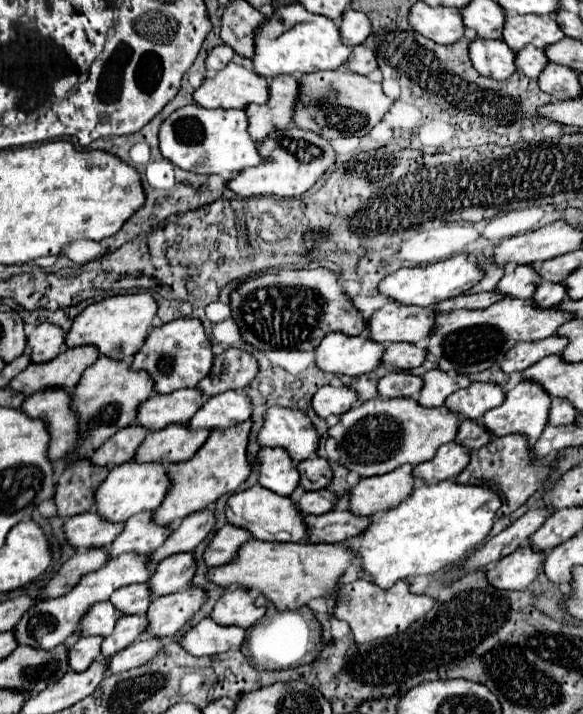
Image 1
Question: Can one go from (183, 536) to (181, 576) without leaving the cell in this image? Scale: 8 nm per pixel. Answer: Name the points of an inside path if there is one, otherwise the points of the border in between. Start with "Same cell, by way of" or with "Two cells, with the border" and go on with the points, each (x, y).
Two cells, with the border (156, 564), (158, 564), (162, 559), (168, 558), (170, 555), (183, 554), (183, 552), (192, 552)

